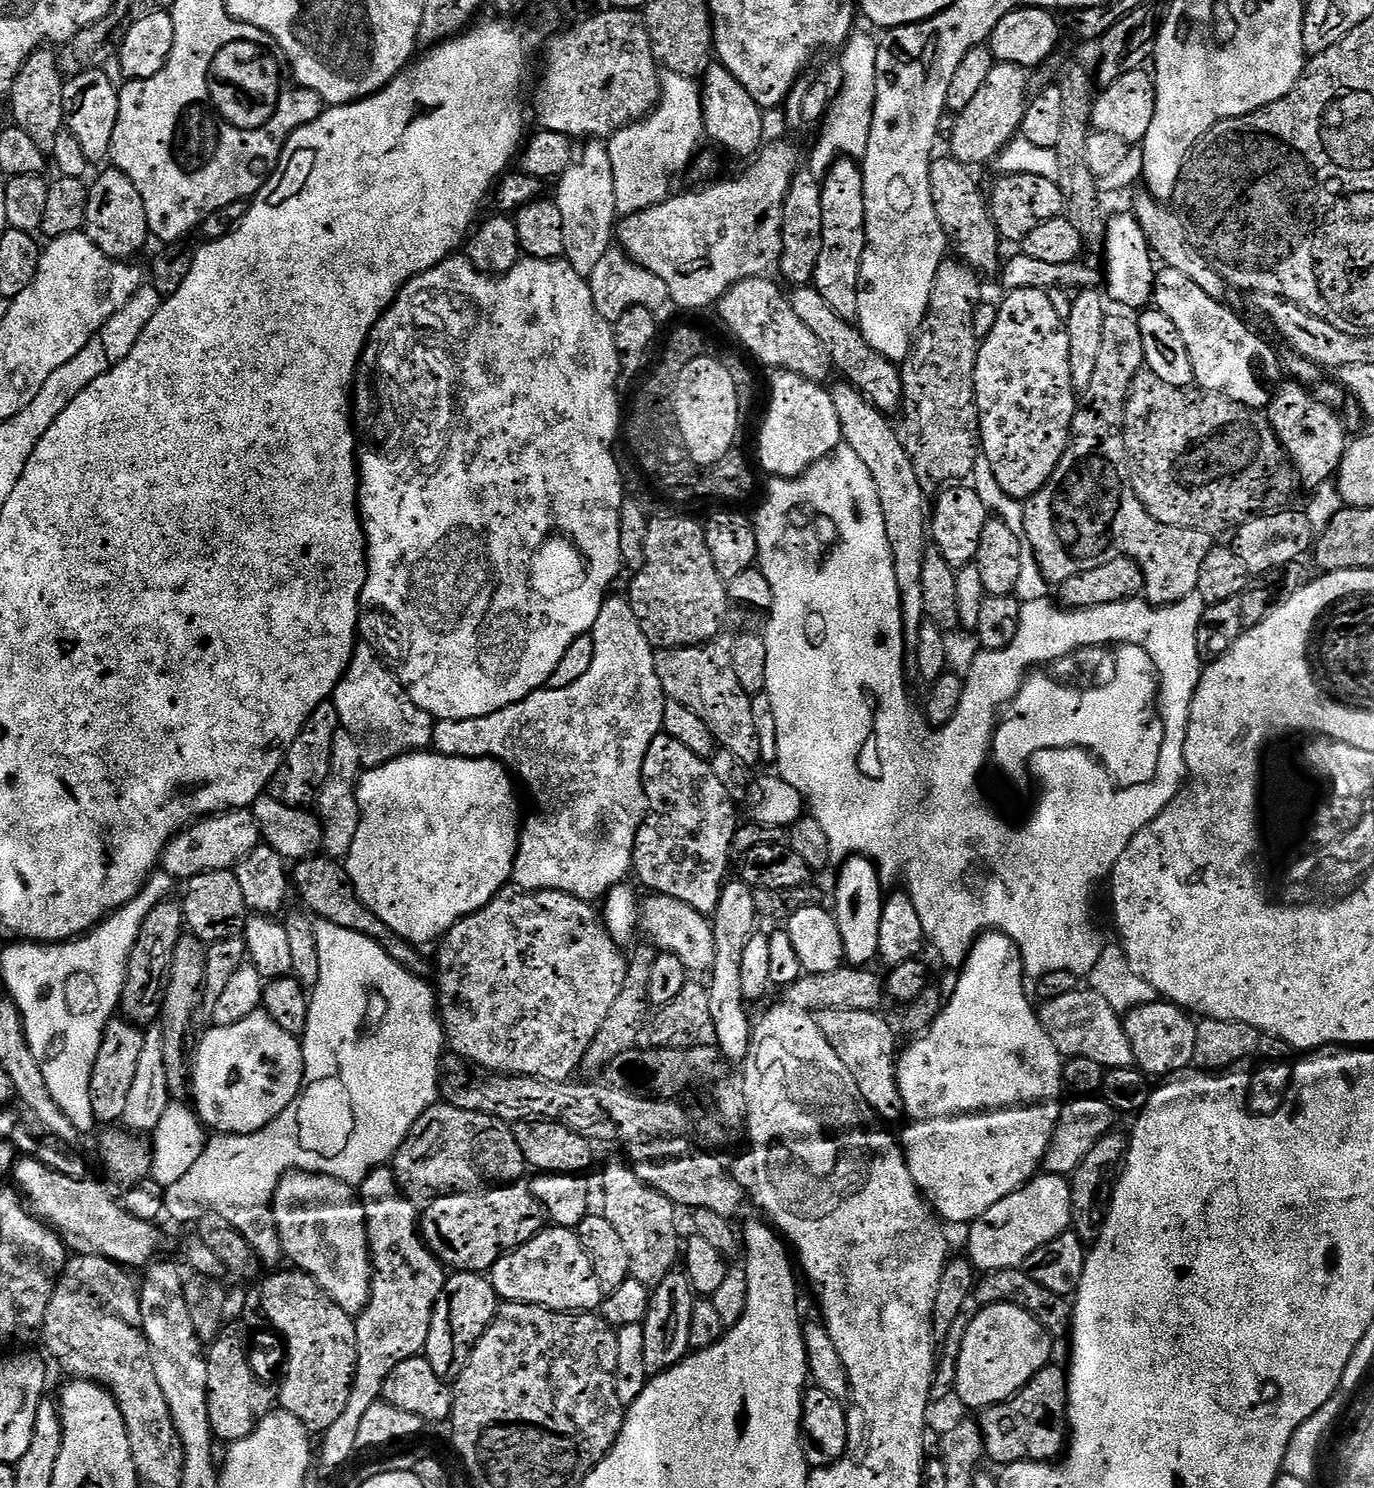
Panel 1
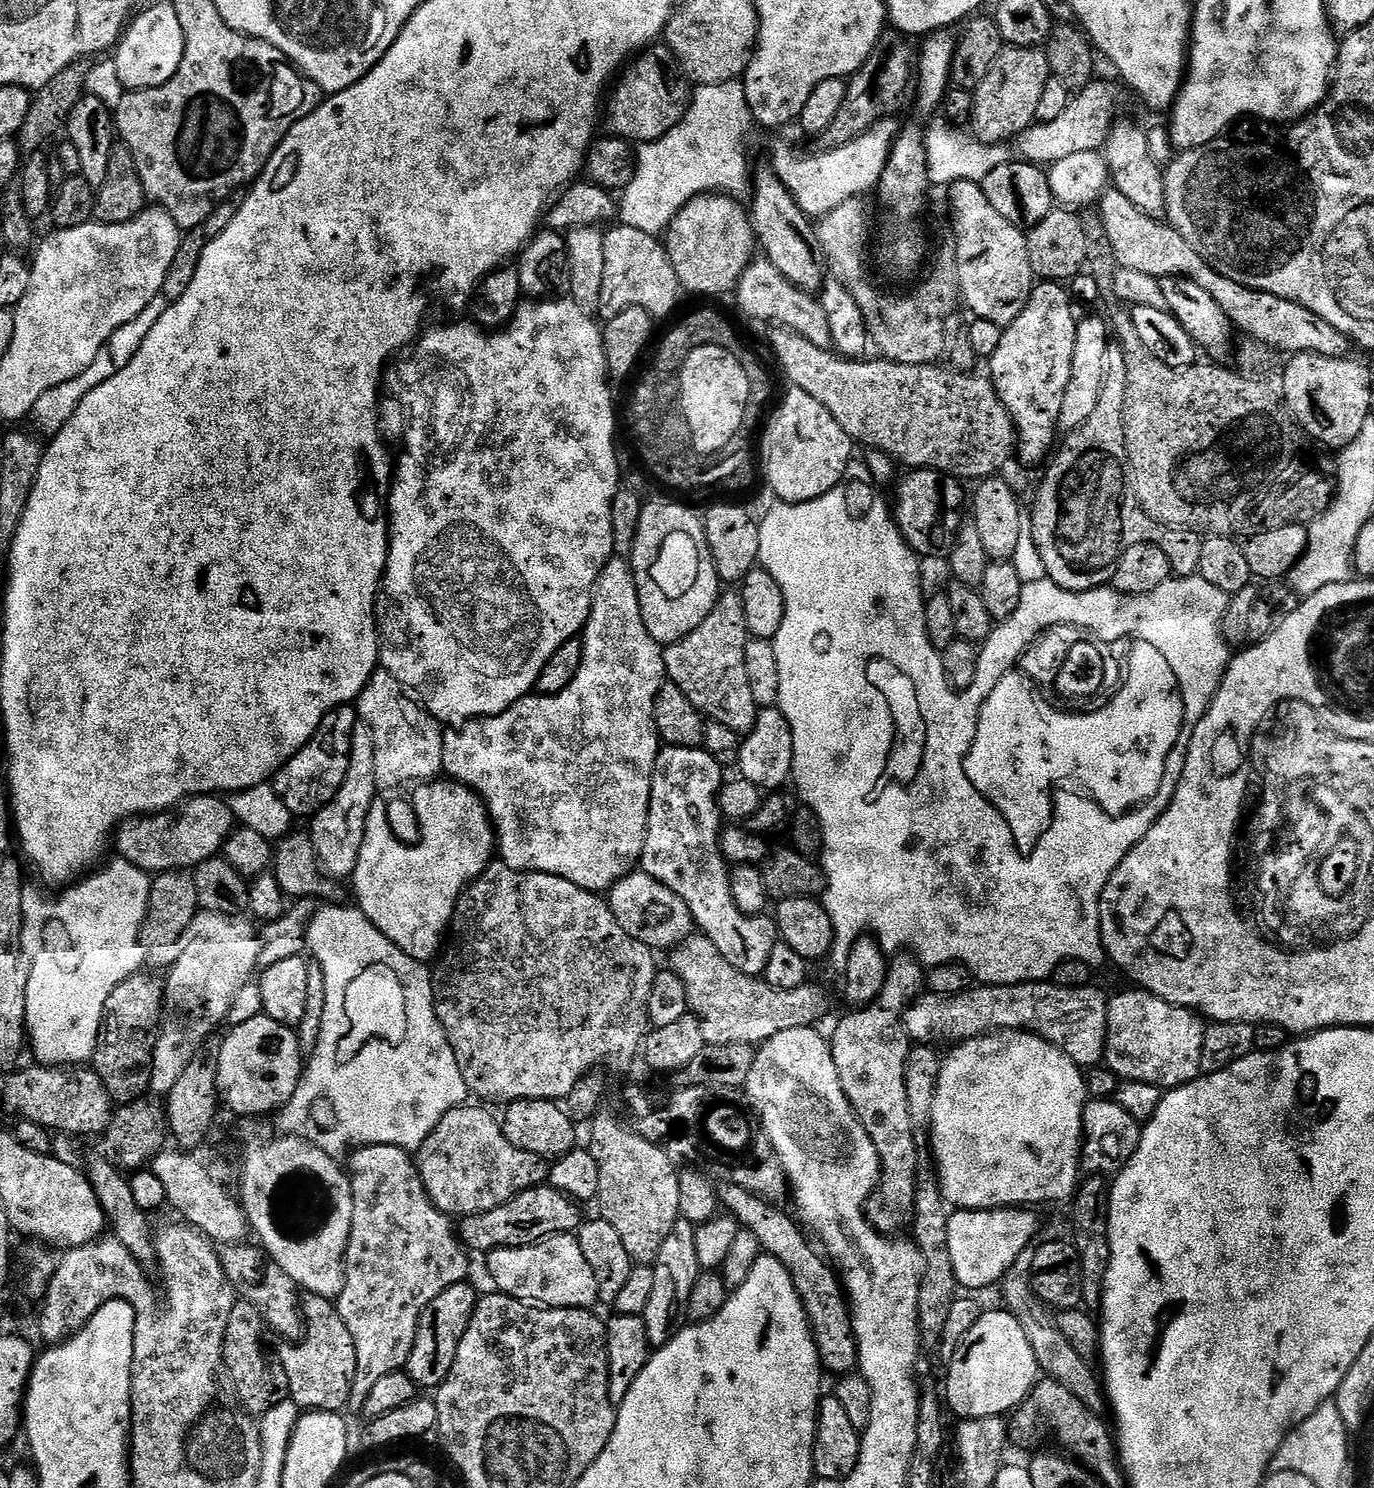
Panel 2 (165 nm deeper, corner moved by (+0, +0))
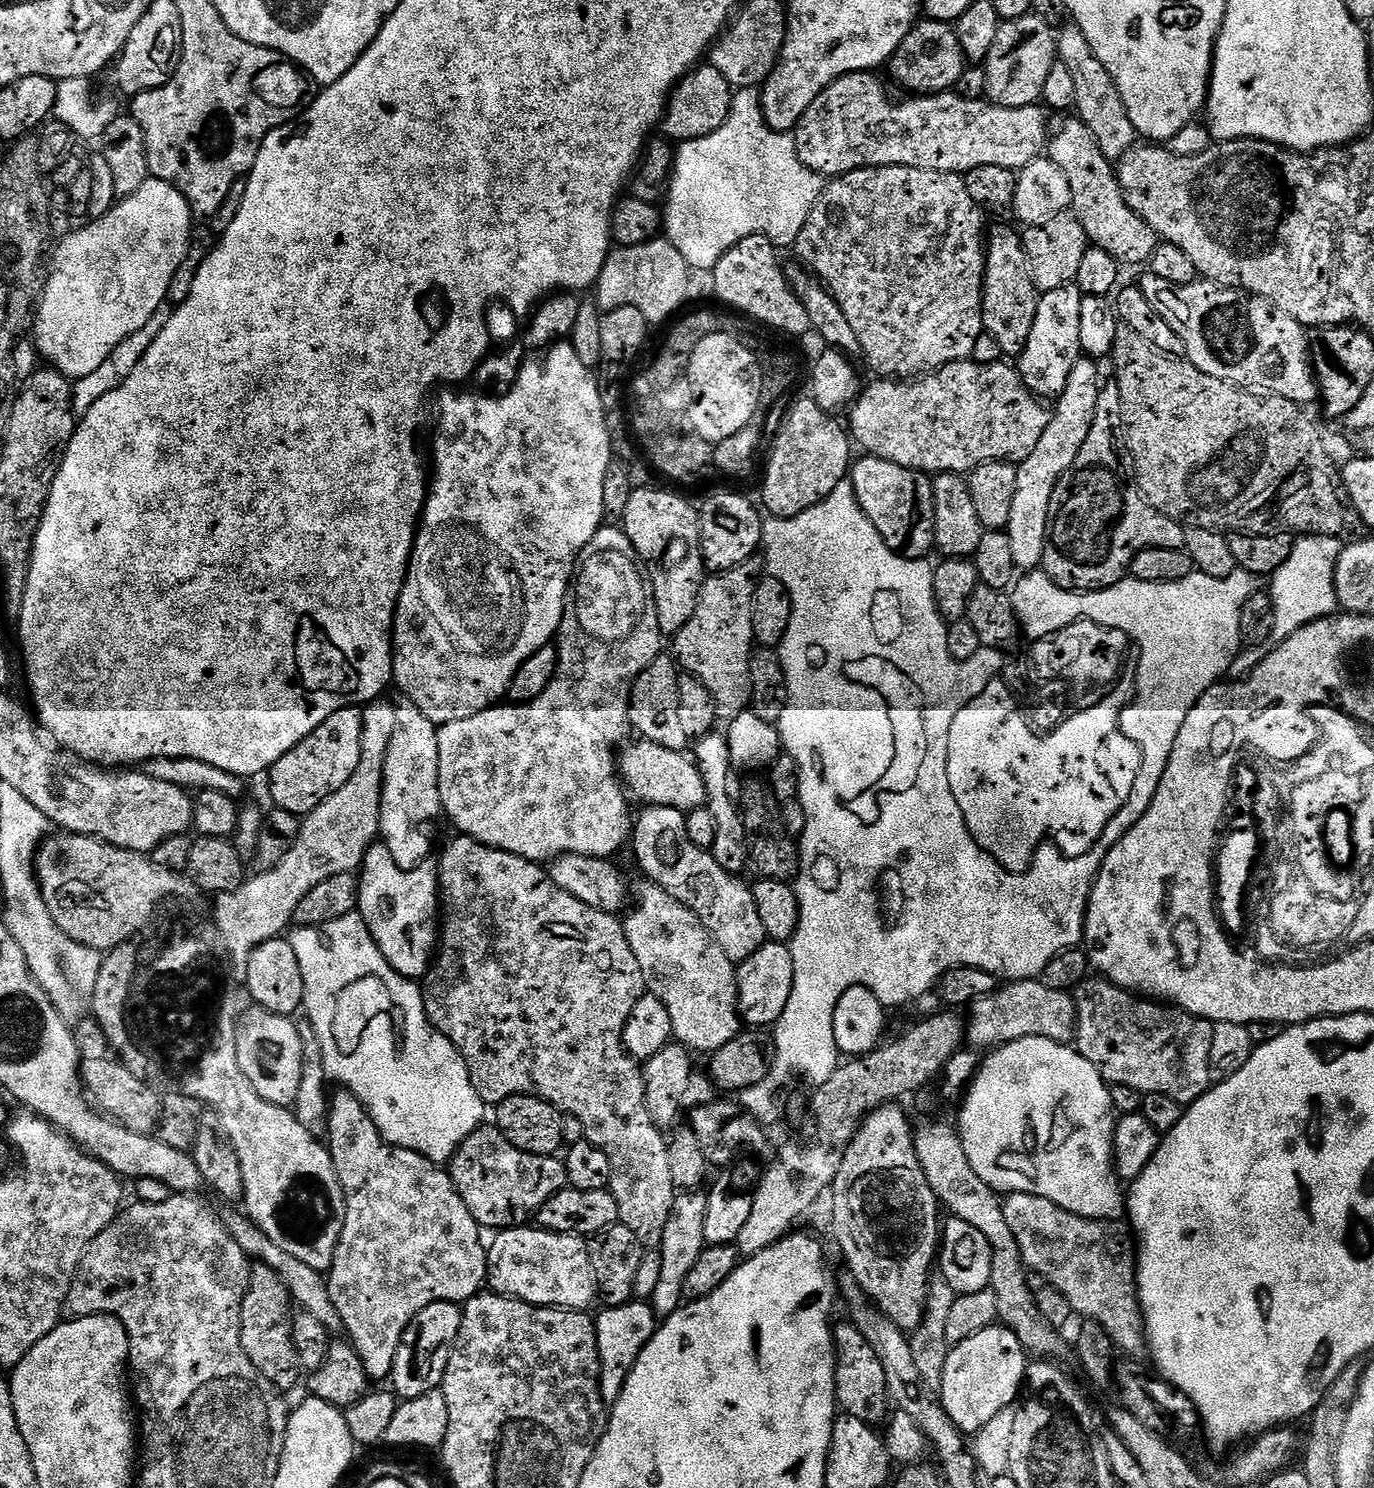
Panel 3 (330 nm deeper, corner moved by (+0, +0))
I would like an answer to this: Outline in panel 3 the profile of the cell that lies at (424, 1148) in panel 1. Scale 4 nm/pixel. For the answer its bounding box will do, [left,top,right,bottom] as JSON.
[450,1126,568,1230]

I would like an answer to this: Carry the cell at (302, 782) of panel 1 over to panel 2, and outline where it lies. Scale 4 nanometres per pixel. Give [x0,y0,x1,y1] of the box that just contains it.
[271,706,357,818]

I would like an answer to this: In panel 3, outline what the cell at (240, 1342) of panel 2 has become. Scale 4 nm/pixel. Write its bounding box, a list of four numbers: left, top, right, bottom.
[240,1262,302,1393]

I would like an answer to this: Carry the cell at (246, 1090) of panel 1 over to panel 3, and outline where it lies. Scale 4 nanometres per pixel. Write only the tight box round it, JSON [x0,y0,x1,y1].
[237,1014,302,1108]

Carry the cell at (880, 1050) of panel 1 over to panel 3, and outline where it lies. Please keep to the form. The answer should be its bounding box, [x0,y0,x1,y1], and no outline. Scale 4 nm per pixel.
[830,1102,942,1334]

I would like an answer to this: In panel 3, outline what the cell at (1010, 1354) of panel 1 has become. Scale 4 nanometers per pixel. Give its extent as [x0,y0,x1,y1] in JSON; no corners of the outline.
[938,1326,1030,1434]

